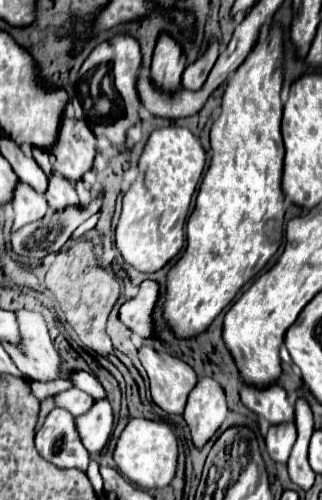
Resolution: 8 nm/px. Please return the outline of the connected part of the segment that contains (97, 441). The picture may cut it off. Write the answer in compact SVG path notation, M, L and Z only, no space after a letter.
M97 400L87 414L77 418L81 442L91 454L101 452L109 442L109 436L113 432L113 420L113 410L107 400Z

